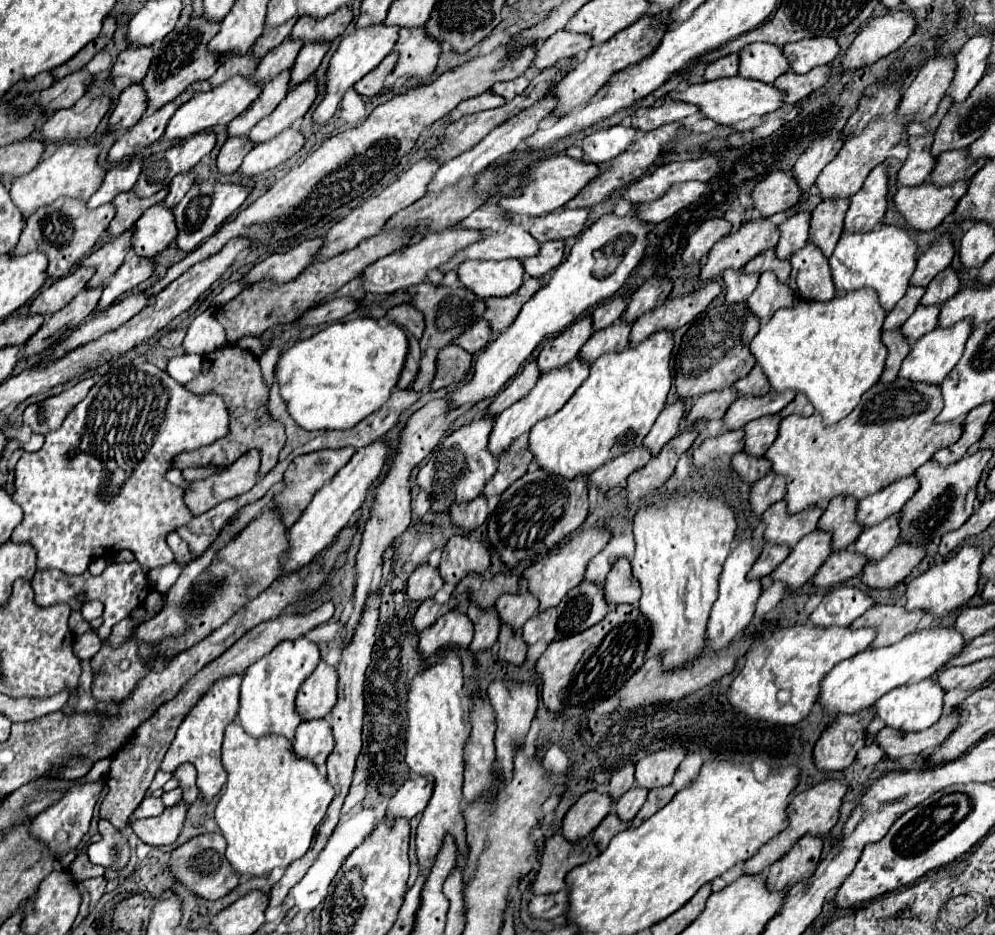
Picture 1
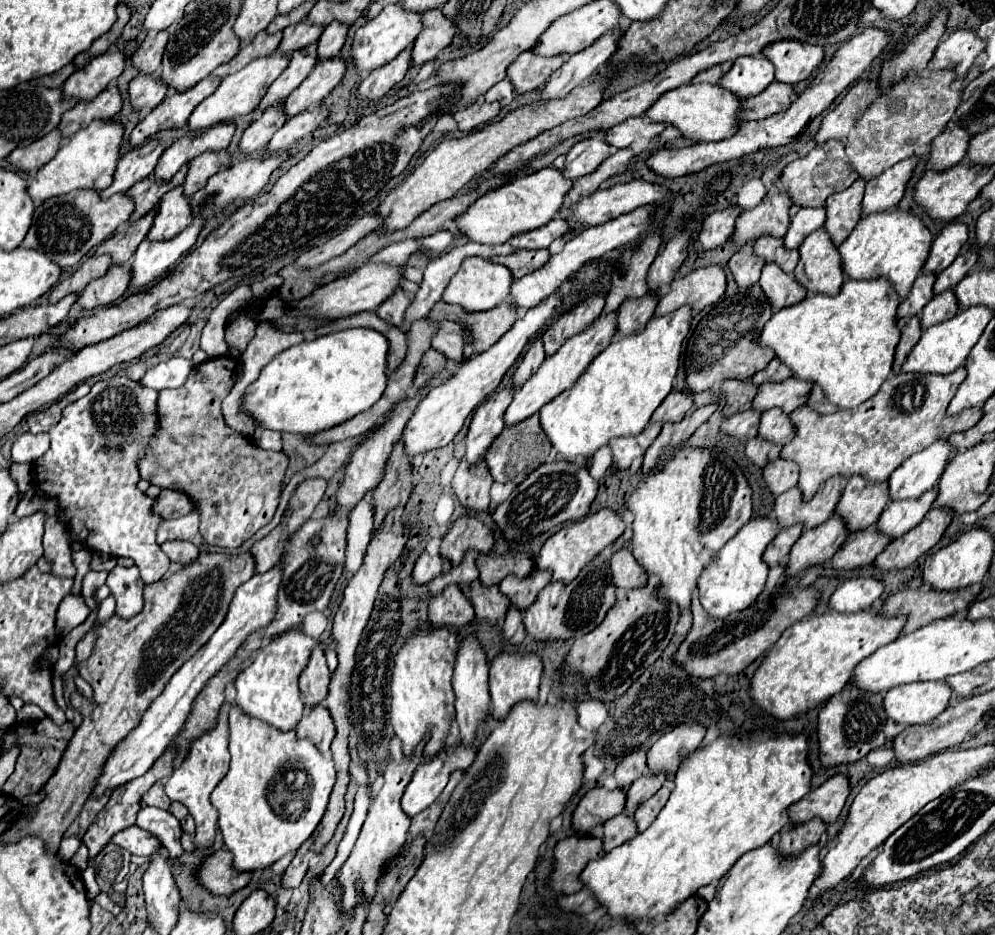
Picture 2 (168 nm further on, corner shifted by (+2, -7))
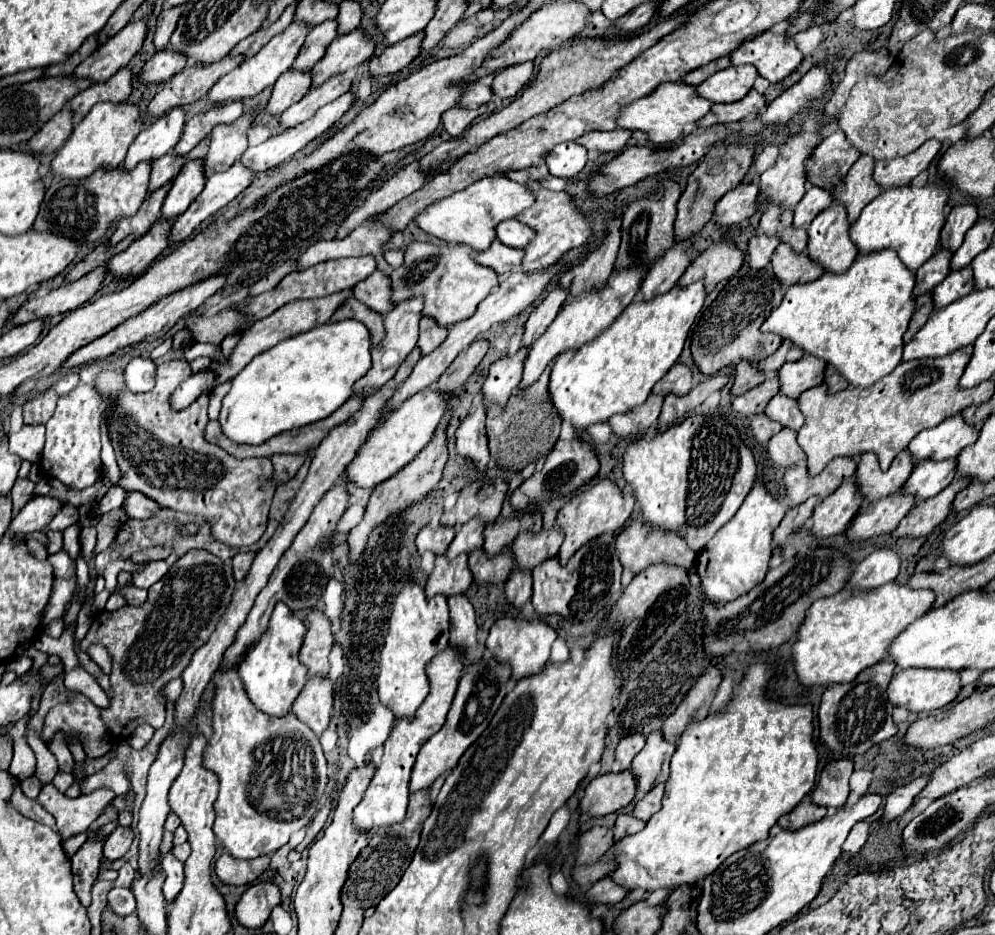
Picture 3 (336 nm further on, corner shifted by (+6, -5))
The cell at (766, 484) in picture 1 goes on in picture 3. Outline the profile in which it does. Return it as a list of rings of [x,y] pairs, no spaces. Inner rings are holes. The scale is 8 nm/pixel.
[[[783,428],[777,436],[769,440],[769,456],[775,464],[783,468],[803,464],[807,460],[803,448],[797,444],[797,432],[791,428]]]

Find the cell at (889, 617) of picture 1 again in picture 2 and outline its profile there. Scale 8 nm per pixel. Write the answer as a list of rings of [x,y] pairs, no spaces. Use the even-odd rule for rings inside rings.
[[[905,590],[889,596],[883,602],[879,614],[889,618],[905,616],[907,624],[901,634],[909,634],[935,620],[967,610],[967,606],[973,602],[975,596],[977,596],[975,590],[959,590],[959,592]]]

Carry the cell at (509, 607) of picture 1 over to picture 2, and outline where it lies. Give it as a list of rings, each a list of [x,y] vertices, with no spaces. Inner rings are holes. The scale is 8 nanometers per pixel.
[[[533,570],[523,580],[519,580],[515,576],[507,576],[499,584],[499,592],[505,594],[513,606],[519,606],[519,610],[525,612],[527,606],[531,606],[535,602],[535,596],[539,594],[539,590],[543,590],[543,586],[549,584],[549,580],[551,580],[551,572],[547,572],[547,570],[545,572]]]

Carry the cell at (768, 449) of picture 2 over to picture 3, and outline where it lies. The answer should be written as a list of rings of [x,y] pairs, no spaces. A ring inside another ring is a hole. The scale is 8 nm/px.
[[[761,412],[759,416],[753,416],[753,420],[751,420],[751,430],[753,430],[753,436],[755,436],[755,440],[757,442],[761,442],[761,444],[765,444],[765,442],[769,442],[779,430],[781,430],[783,426],[779,424],[779,422],[775,422],[775,420],[771,420],[771,418],[767,418],[765,416],[765,412]]]

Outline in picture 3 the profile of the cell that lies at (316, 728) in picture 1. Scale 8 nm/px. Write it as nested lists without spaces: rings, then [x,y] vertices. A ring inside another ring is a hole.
[[[311,676],[293,702],[293,714],[303,720],[317,736],[327,728],[333,708],[335,688],[329,676]]]

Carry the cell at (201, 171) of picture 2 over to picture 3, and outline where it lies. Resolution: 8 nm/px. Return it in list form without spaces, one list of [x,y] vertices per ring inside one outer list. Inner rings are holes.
[[[251,110],[239,116],[235,124],[213,128],[211,146],[205,156],[207,176],[211,176],[213,172],[227,170],[237,158],[241,158],[241,154],[247,150],[247,130],[255,118],[257,118],[257,110]]]

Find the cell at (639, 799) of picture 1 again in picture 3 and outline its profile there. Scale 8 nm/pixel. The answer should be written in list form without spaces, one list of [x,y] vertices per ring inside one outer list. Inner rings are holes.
[[[655,730],[647,736],[645,748],[633,760],[633,772],[637,774],[637,790],[641,794],[655,788],[669,770],[669,760],[675,752],[675,744],[663,738],[661,730]]]

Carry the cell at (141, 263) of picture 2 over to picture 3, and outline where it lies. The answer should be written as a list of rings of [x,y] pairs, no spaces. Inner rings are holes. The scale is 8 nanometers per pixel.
[[[237,160],[229,170],[209,176],[203,192],[191,202],[191,206],[177,218],[175,226],[171,228],[171,244],[185,240],[199,224],[235,200],[251,186],[253,178],[255,174],[241,160]]]

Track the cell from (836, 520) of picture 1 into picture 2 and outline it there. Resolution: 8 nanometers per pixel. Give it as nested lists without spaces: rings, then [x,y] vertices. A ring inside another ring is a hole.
[[[851,478],[841,494],[835,514],[849,532],[865,530],[879,520],[879,514],[887,506],[887,498],[887,482],[871,484],[865,478]]]

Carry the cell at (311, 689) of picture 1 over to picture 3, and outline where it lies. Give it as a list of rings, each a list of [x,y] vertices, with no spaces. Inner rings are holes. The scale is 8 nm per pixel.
[[[313,608],[307,612],[307,634],[301,646],[301,662],[307,666],[309,676],[327,676],[329,672],[329,654],[333,648],[333,632],[329,618]]]

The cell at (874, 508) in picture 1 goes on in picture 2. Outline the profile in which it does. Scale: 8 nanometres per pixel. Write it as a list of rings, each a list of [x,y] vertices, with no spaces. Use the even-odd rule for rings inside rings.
[[[937,440],[927,446],[927,450],[907,458],[907,462],[903,462],[887,480],[891,502],[919,498],[931,490],[937,484],[939,474],[943,474],[949,458],[951,448],[947,446],[947,440]]]

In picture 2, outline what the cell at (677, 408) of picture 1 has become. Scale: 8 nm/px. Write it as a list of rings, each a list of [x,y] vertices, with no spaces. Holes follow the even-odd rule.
[[[671,392],[659,406],[659,410],[655,410],[655,414],[651,416],[651,424],[661,422],[681,422],[685,418],[685,414],[689,412],[689,408],[693,406],[693,400],[689,394],[685,392]]]

